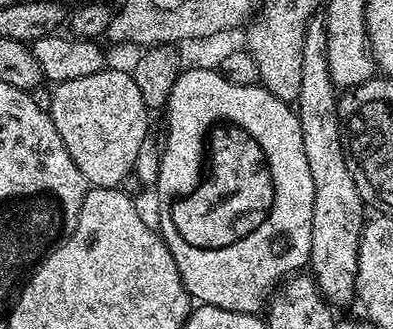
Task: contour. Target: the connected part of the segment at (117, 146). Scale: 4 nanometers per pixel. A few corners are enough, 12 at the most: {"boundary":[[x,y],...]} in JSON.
{"boundary":[[131,72],[52,89],[52,122],[89,186],[115,189],[150,134]]}

